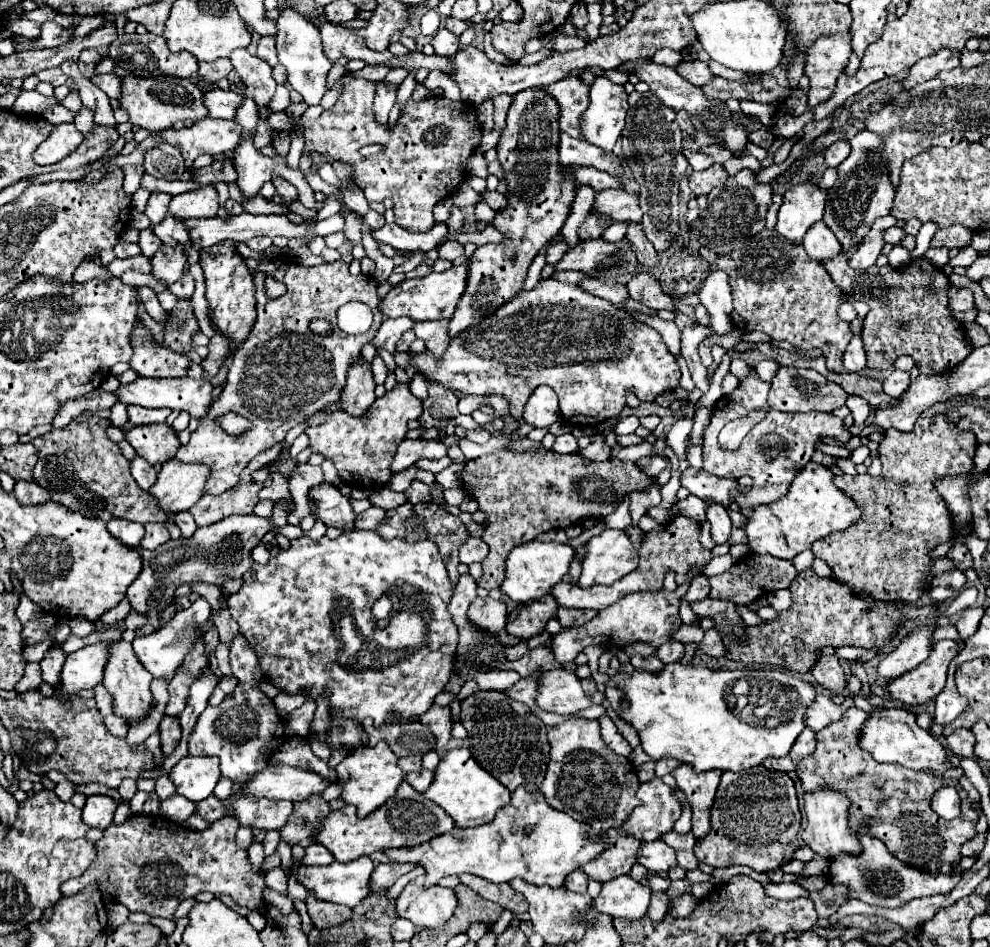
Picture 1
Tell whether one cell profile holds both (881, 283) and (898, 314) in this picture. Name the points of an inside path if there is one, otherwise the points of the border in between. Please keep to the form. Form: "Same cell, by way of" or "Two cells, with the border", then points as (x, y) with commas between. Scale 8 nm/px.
Same cell, by way of (885, 300)

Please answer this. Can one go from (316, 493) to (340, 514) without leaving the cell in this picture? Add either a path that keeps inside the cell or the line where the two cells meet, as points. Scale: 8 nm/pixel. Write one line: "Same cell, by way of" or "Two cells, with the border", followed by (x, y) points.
Same cell, by way of (329, 502), (321, 510), (325, 513)

